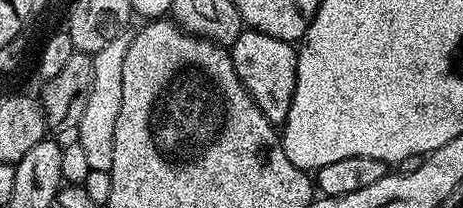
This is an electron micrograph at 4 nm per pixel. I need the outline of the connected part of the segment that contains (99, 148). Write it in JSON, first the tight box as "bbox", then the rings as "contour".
{"bbox":[78,36,129,173],"contour":[[[115,36],[102,50],[91,53],[94,66],[94,82],[90,86],[90,98],[86,102],[78,129],[78,142],[86,153],[86,163],[94,170],[111,173],[114,162],[114,125],[118,122],[118,110],[122,107],[122,65],[126,63],[129,37]]]}

